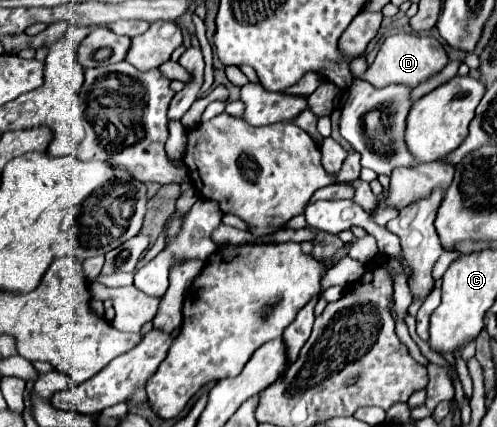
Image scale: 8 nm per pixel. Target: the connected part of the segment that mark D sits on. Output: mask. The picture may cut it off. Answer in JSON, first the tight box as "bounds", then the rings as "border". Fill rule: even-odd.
{"bounds":[362,32,448,88],"border":[[[400,32],[384,40],[384,44],[376,54],[376,60],[370,64],[370,68],[362,78],[368,80],[374,88],[384,88],[390,84],[406,84],[408,88],[416,88],[420,82],[438,74],[446,64],[448,64],[448,52],[436,38],[422,36],[416,32],[410,34]]]}

